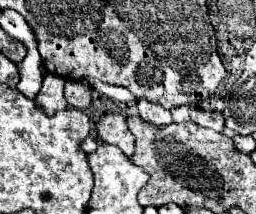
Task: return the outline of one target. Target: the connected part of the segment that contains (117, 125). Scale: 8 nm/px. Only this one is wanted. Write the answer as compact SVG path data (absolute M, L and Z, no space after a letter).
M104 114L96 122L98 138L106 144L118 146L128 158L134 154L134 136L126 126L124 114Z

